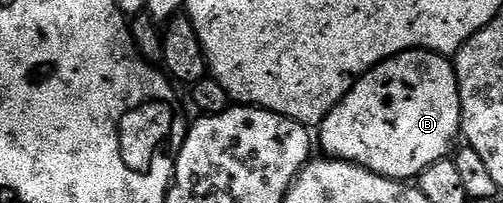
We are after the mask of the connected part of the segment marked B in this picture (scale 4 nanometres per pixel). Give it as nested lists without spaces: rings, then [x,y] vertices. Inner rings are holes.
[[[405,51],[376,64],[365,75],[360,75],[350,92],[326,114],[317,128],[316,139],[322,142],[326,150],[323,152],[329,158],[355,163],[373,175],[383,175],[385,179],[414,181],[420,172],[428,169],[428,165],[451,154],[455,146],[454,138],[459,138],[461,129],[460,89],[453,62],[434,51]]]

